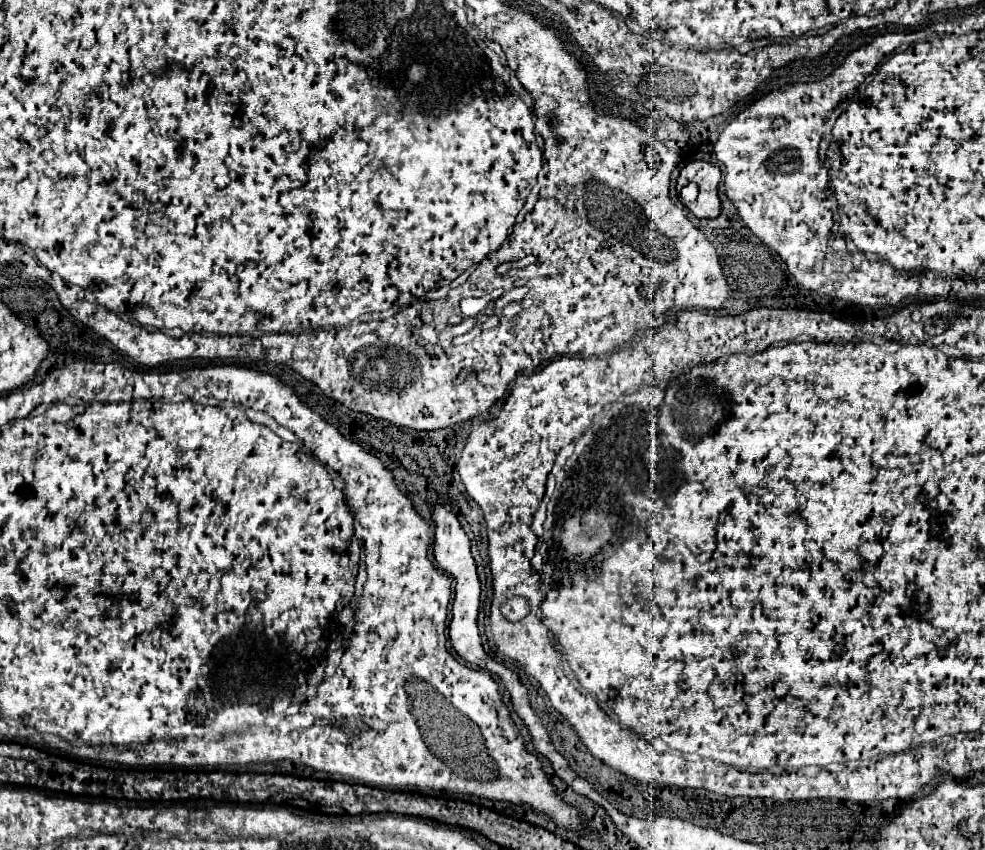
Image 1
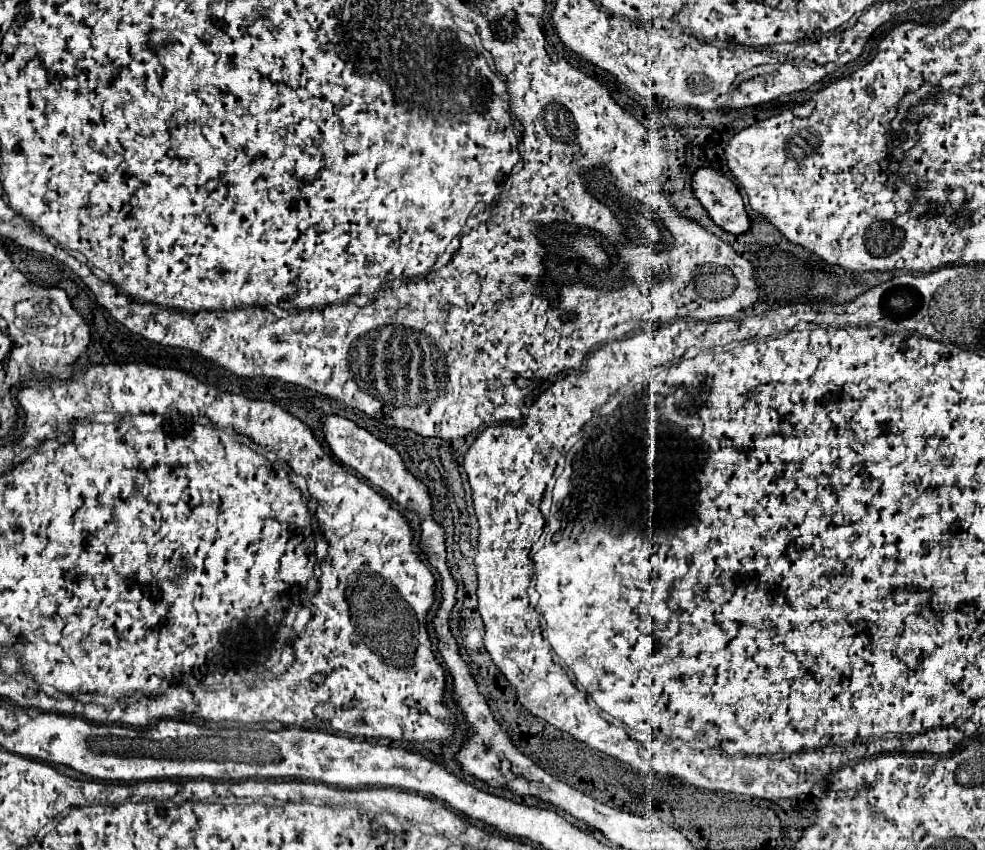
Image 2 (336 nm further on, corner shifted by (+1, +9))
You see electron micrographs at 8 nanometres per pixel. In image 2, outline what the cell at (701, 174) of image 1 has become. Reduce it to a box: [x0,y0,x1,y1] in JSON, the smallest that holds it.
[693,169,751,233]

